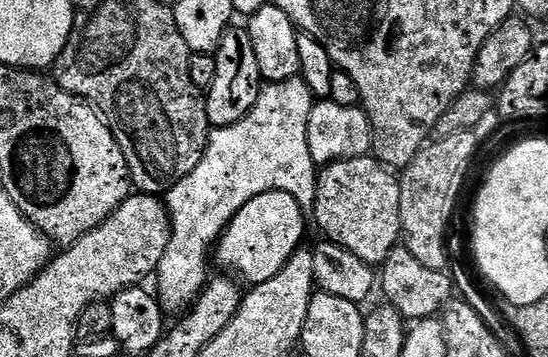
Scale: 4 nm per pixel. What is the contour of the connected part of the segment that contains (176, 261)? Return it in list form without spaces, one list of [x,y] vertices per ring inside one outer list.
[[[300,76],[284,82],[265,83],[250,115],[227,128],[213,129],[206,143],[206,153],[200,158],[196,170],[180,178],[180,182],[176,182],[176,186],[165,193],[164,203],[170,211],[170,241],[168,250],[164,250],[164,258],[160,258],[158,263],[156,295],[167,313],[181,313],[197,300],[208,279],[206,259],[209,256],[211,259],[212,249],[217,245],[219,236],[226,231],[232,218],[236,218],[238,211],[252,202],[252,198],[269,192],[287,192],[296,198],[296,202],[300,202],[304,210],[313,209],[319,169],[312,158],[312,150],[308,150],[308,118],[315,103],[315,97]]]

